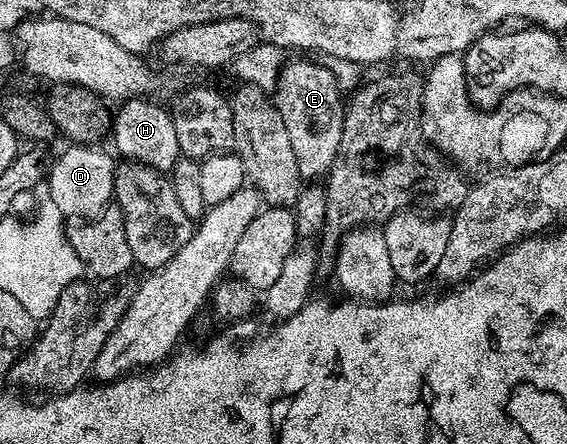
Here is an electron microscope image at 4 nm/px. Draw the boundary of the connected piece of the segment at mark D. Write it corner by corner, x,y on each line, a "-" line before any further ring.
73,144
58,160
52,161
47,174
52,207
60,208
65,214
78,212
81,218
96,218
110,207
115,196
115,167
103,149
101,146

